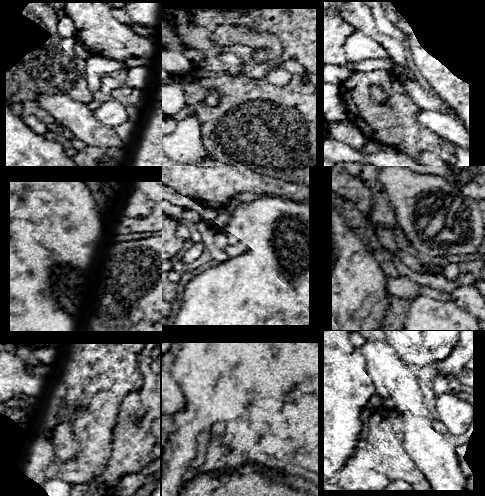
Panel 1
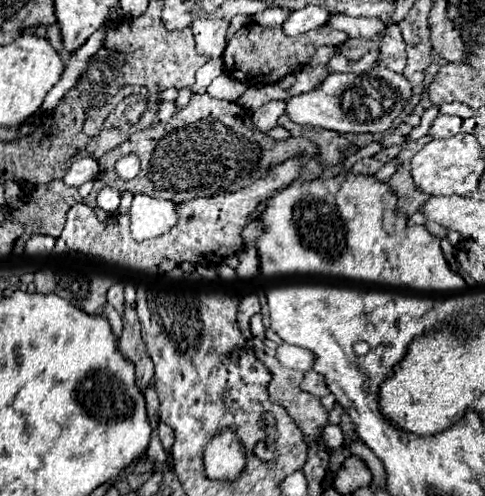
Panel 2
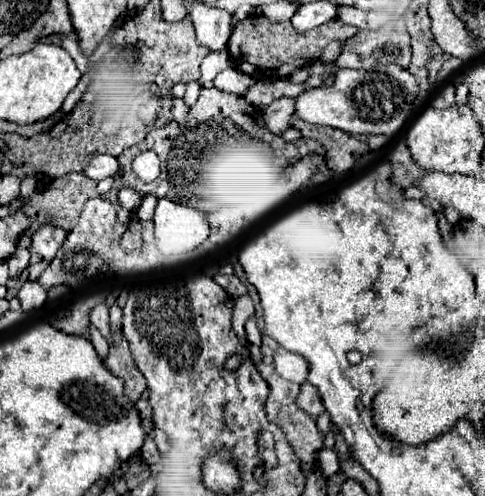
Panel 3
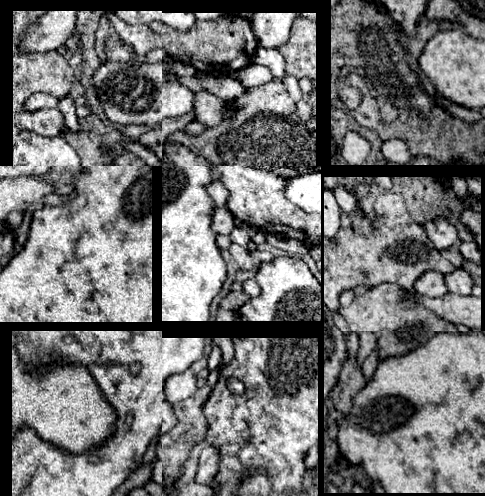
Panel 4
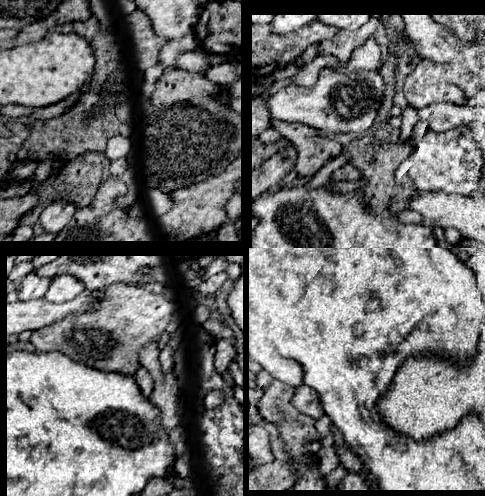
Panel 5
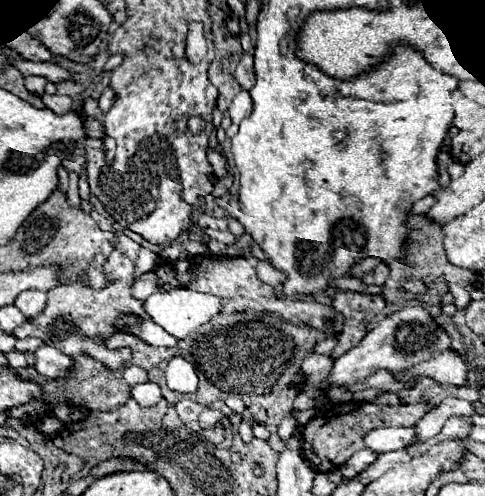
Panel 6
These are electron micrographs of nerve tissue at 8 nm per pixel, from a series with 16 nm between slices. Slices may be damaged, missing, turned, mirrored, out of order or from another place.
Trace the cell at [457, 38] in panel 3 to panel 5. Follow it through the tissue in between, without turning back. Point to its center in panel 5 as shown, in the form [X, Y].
[429, 40]

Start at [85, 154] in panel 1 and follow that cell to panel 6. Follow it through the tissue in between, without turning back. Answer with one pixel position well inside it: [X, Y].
[49, 232]

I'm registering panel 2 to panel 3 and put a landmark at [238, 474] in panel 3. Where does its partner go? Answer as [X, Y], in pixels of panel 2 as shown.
[240, 453]

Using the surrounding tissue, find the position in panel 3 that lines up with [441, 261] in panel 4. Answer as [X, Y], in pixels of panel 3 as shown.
[50, 271]

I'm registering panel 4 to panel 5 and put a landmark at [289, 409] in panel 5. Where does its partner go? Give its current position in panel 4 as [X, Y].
[179, 428]

